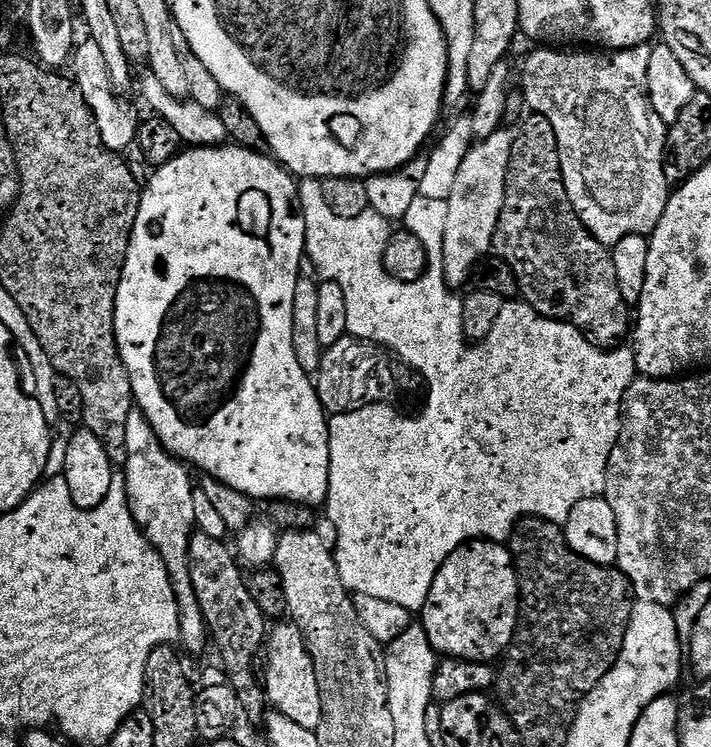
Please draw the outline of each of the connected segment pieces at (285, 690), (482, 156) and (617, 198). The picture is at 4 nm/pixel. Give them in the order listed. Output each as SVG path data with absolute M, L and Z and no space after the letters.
M291 622L280 624L269 631L266 636L266 652L268 648L268 665L262 672L262 688L268 691L268 700L275 711L286 714L290 722L298 722L298 726L315 730L322 718L322 704L318 690L318 678L314 674L314 662L308 653L300 629Z
M499 130L483 137L479 142L473 143L469 152L462 162L461 169L455 179L453 193L447 202L449 206L449 217L445 226L444 244L444 280L450 286L464 284L473 275L474 269L480 263L485 254L493 251L492 239L498 226L498 218L502 214L504 205L504 191L508 185L508 167L510 166L510 154L512 153L511 131Z
M651 43L639 44L633 48L612 50L588 50L592 52L568 52L572 50L557 50L552 46L536 46L532 53L524 60L524 100L529 104L531 111L537 116L545 116L554 126L554 138L560 155L560 169L566 186L566 194L578 214L578 218L592 233L599 244L611 246L627 236L651 237L652 232L658 226L662 214L666 208L666 202L670 195L670 185L664 173L664 150L668 147L669 125L654 114L654 106L648 97L648 71L650 70L650 54L653 45Z

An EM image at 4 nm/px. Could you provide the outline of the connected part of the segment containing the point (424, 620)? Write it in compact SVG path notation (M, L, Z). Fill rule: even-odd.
M477 538L458 545L441 562L440 569L436 571L436 577L428 590L424 607L418 613L418 623L423 628L430 646L441 657L492 662L512 646L519 614L520 578L516 574L516 562L511 551L503 543Z

